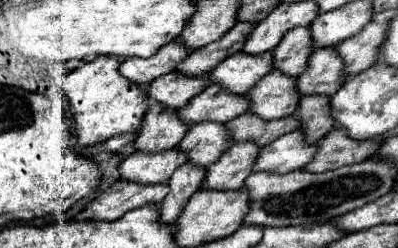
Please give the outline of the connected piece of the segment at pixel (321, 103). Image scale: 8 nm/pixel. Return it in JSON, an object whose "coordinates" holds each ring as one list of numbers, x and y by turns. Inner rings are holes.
{"coordinates":[[328,95,302,97,300,107,294,115,304,121,302,129,306,133,308,143,318,143,334,127,334,119,330,119,330,97]]}

